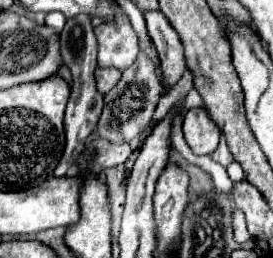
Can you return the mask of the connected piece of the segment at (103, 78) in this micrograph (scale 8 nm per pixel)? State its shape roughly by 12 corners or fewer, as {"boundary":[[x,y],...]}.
{"boundary":[[96,69],[98,91],[108,93],[122,77],[118,69]]}

